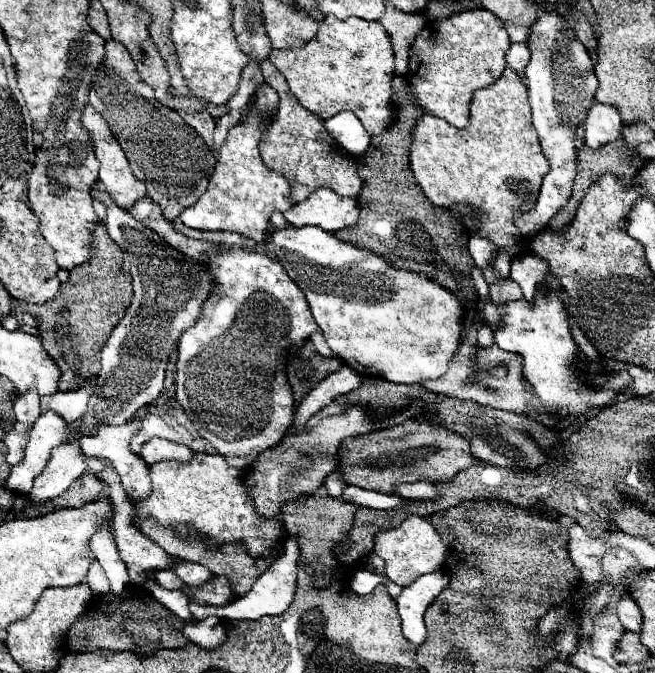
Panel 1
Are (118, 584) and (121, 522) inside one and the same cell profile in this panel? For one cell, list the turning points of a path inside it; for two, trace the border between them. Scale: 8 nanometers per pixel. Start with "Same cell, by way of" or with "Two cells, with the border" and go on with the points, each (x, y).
Two cells, with the border (110, 526), (110, 528), (112, 528), (113, 535), (115, 536), (116, 544), (121, 559), (127, 566), (130, 584)

